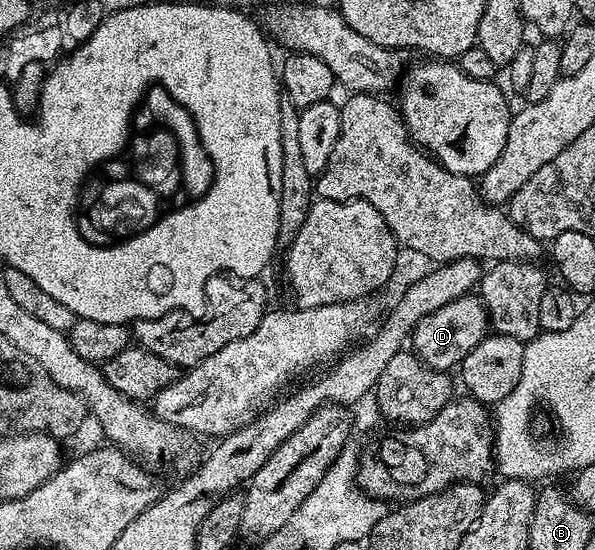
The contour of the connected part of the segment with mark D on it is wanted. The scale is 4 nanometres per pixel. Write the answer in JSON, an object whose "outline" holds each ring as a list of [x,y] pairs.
{"outline":[[[470,294],[455,298],[455,302],[447,302],[447,306],[439,306],[439,310],[420,320],[411,337],[411,348],[427,366],[449,372],[456,369],[461,360],[467,358],[475,346],[479,346],[479,342],[483,342],[490,328],[489,311],[485,309],[485,303],[480,295]]]}

